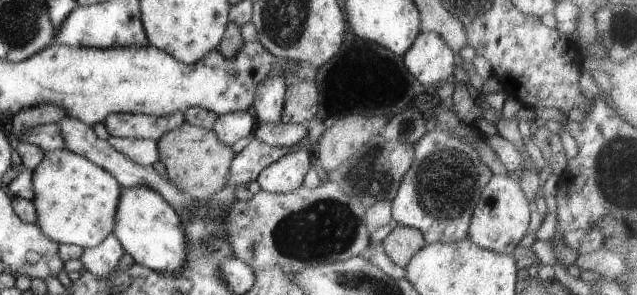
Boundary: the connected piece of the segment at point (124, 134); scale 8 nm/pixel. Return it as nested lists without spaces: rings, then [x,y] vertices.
[[[175,112],[165,117],[111,114],[103,123],[110,136],[134,140],[148,139],[156,142],[168,131],[178,129],[182,123],[185,123],[185,119],[182,112]]]

